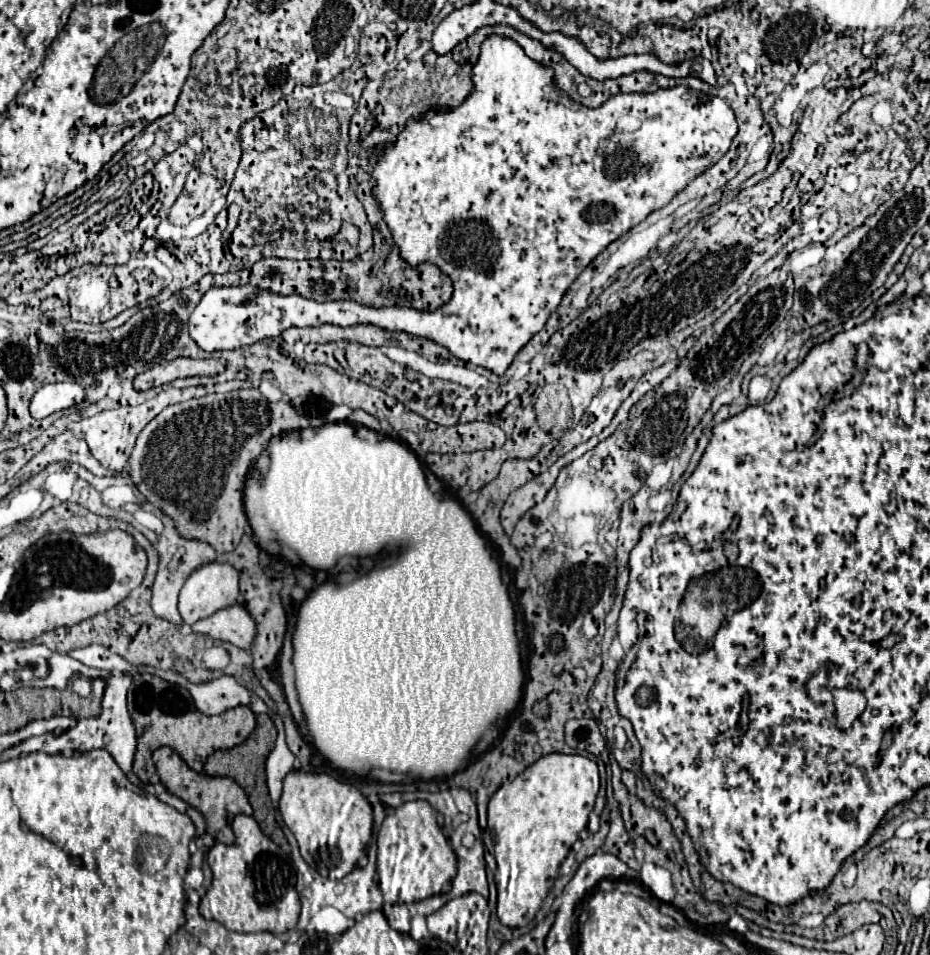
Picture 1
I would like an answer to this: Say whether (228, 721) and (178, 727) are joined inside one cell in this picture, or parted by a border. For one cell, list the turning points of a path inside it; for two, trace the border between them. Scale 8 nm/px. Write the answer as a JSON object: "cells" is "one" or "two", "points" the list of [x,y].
{"cells":"one","points":[[205,729]]}

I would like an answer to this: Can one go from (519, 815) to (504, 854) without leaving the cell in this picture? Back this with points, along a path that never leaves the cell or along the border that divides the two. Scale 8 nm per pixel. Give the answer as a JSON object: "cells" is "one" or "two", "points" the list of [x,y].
{"cells":"one","points":[[501,839],[502,848]]}

